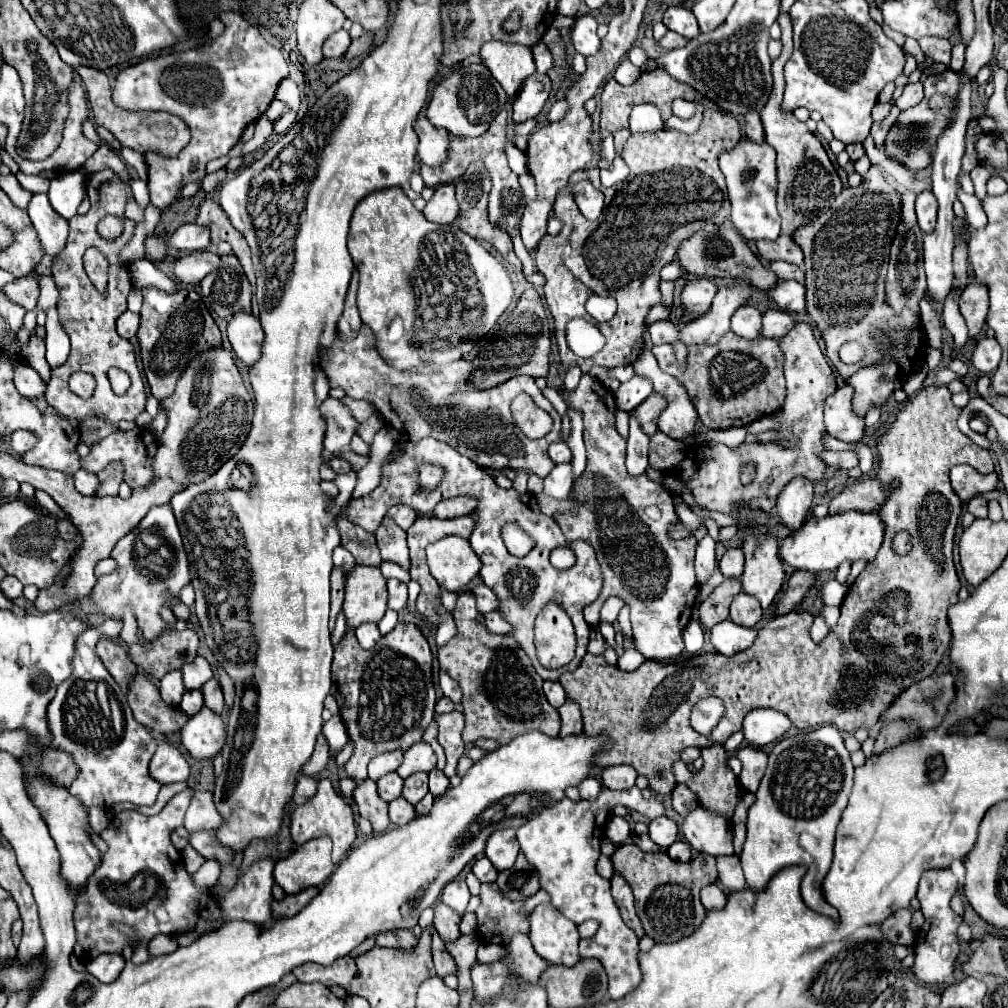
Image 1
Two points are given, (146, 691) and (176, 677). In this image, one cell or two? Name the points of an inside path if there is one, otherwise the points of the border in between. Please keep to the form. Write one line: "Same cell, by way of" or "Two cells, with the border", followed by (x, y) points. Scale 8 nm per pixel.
Two cells, with the border (158, 682), (158, 687), (162, 700), (164, 700), (166, 704), (169, 704), (174, 708), (179, 707)

